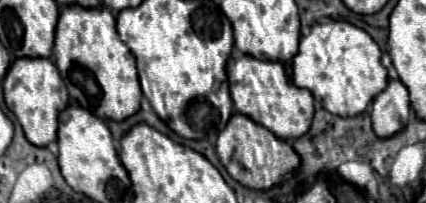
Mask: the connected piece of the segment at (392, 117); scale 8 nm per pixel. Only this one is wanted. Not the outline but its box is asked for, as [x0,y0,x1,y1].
[372,80,410,138]

